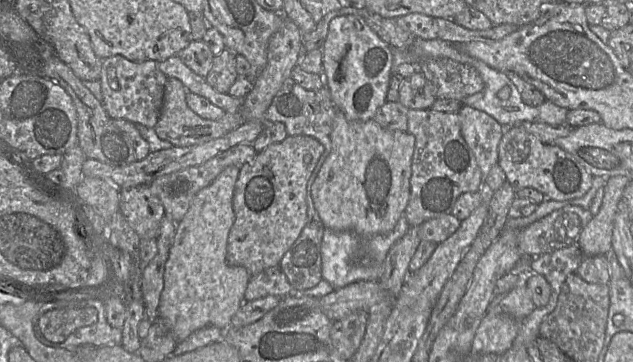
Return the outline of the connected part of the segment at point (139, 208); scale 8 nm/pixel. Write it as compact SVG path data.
M149 185L120 189L120 211L141 239L159 237L160 224L166 211L160 199L150 191Z

